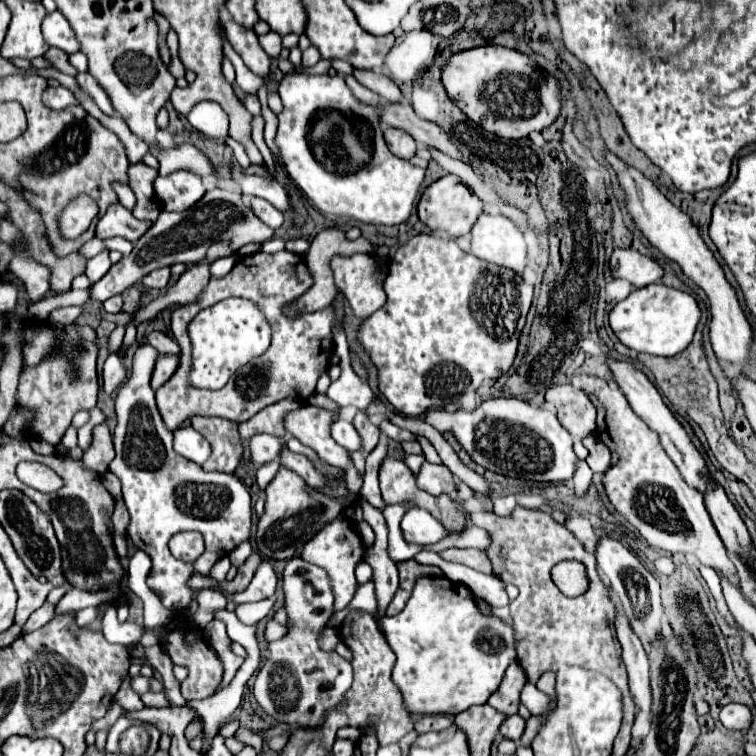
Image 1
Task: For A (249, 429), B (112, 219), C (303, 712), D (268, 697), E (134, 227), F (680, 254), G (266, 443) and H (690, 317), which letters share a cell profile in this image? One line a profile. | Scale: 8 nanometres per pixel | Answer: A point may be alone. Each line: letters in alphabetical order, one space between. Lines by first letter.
A
B E
C D
F
G
H

